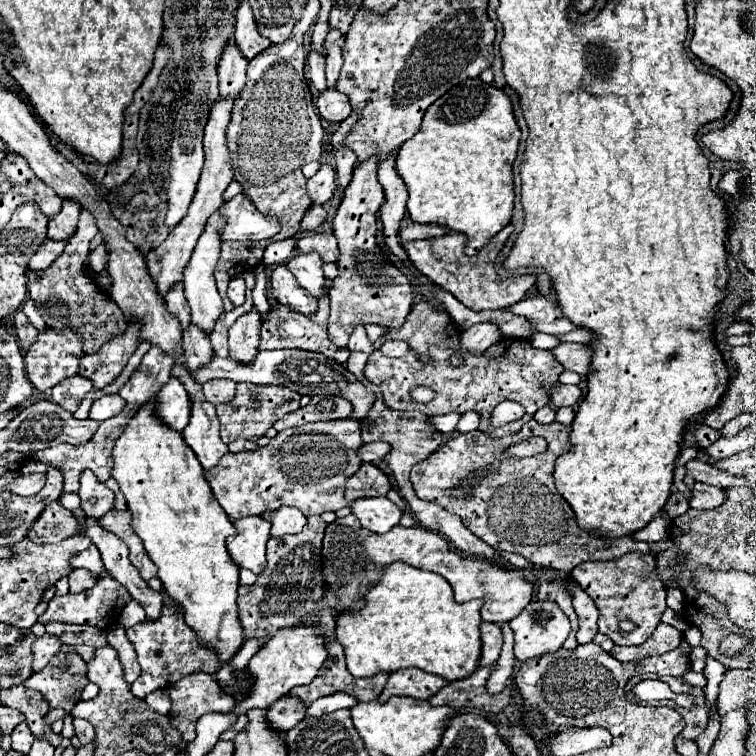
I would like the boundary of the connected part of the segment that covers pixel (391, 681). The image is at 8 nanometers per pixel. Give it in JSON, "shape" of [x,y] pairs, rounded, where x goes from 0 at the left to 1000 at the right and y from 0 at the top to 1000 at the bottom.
{"shape":[[[534,884],[534,886],[524,886],[516,892],[503,923],[513,926],[516,921],[526,918],[526,921],[545,921],[545,923],[566,926],[579,913],[585,913],[590,905],[593,899],[577,892],[566,892],[553,884]]]}

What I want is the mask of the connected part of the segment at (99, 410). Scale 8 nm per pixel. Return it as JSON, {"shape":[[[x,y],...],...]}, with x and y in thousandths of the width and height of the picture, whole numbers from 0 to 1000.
{"shape":[[[143,521],[135,526],[127,526],[119,537],[119,553],[138,558],[148,550],[153,550],[164,540],[164,529],[156,521]]]}

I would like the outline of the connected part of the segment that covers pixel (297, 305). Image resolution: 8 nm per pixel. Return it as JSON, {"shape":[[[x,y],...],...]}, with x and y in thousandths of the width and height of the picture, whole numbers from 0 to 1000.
{"shape":[[[368,349],[362,357],[360,357],[360,365],[357,365],[357,386],[360,392],[370,399],[370,402],[378,402],[378,405],[386,405],[386,410],[392,413],[399,413],[399,415],[413,415],[418,413],[421,407],[421,397],[407,389],[407,384],[402,384],[392,368],[386,365],[386,360],[381,357],[378,349]]]}

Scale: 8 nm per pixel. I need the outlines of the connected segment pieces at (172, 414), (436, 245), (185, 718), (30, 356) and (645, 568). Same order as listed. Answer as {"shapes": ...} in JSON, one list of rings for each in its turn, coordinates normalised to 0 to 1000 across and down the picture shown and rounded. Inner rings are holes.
{"shapes":[[[[233,497],[225,500],[225,505],[209,519],[206,534],[209,534],[212,553],[222,563],[228,563],[230,569],[238,569],[238,571],[249,563],[254,529],[251,529],[249,519],[243,516],[243,508],[238,500],[233,500]]],[[[672,296],[630,339],[619,339],[614,333],[619,315],[608,307],[593,307],[587,312],[571,315],[571,317],[548,317],[548,320],[534,317],[532,325],[540,333],[540,341],[550,352],[550,357],[556,357],[556,362],[566,365],[574,376],[598,386],[616,407],[622,407],[627,413],[659,410],[659,407],[672,407],[672,405],[688,399],[709,373],[709,362],[690,362],[690,365],[664,368],[656,360],[656,341],[659,341],[661,331],[667,328],[677,304],[680,304],[680,299]]],[[[257,889],[225,910],[225,958],[241,971],[243,981],[257,976],[257,960],[275,942],[307,939],[307,921],[291,913],[278,892]]],[[[61,431],[56,439],[50,439],[50,447],[48,452],[37,460],[34,471],[32,471],[32,479],[34,479],[34,492],[37,492],[37,500],[40,505],[53,516],[63,516],[66,511],[87,503],[87,500],[95,500],[106,492],[106,474],[111,471],[108,466],[108,458],[111,458],[111,450],[108,444],[101,439],[101,437],[71,437],[66,431]]],[[[836,730],[807,743],[770,743],[757,754],[754,762],[765,770],[765,775],[772,783],[778,783],[778,788],[794,807],[791,833],[817,854],[844,854],[854,849],[854,844],[868,833],[868,828],[873,825],[873,815],[881,807],[881,775],[865,757],[868,741],[862,735]],[[820,820],[841,823],[841,833],[833,836],[831,841],[820,841],[817,839]]]]}

